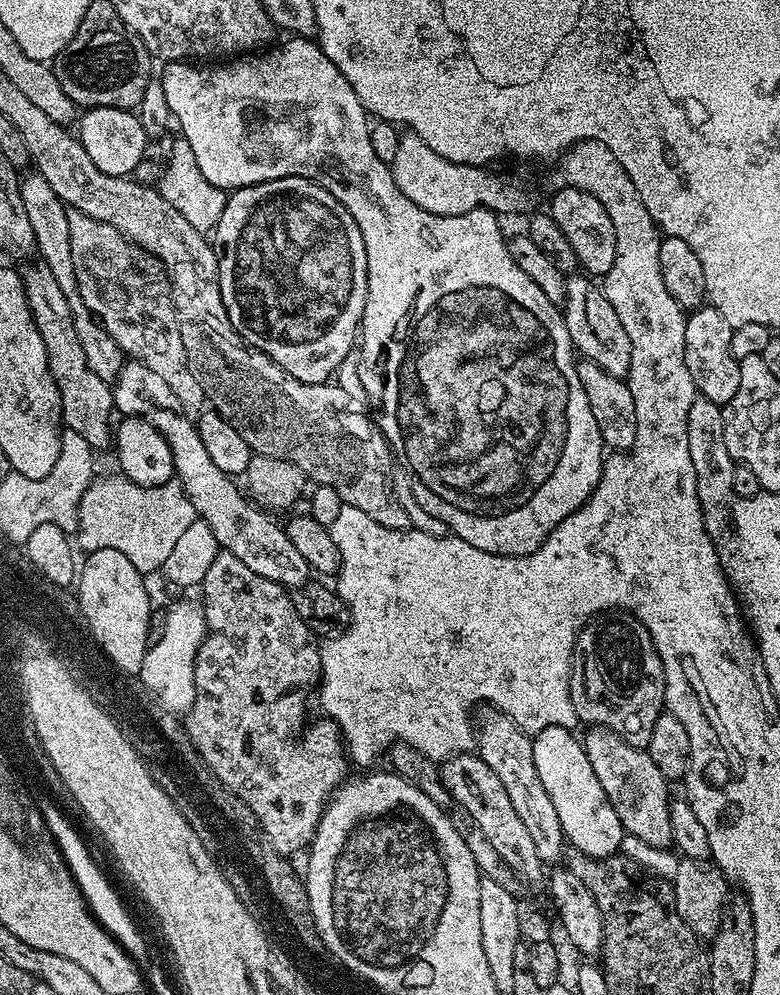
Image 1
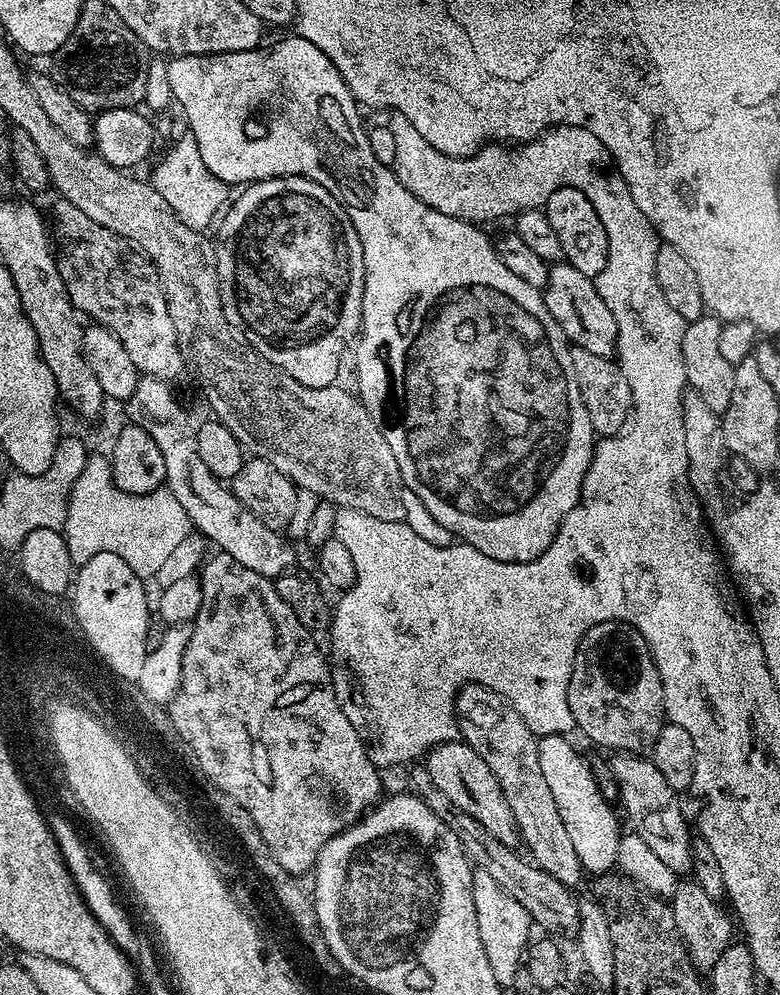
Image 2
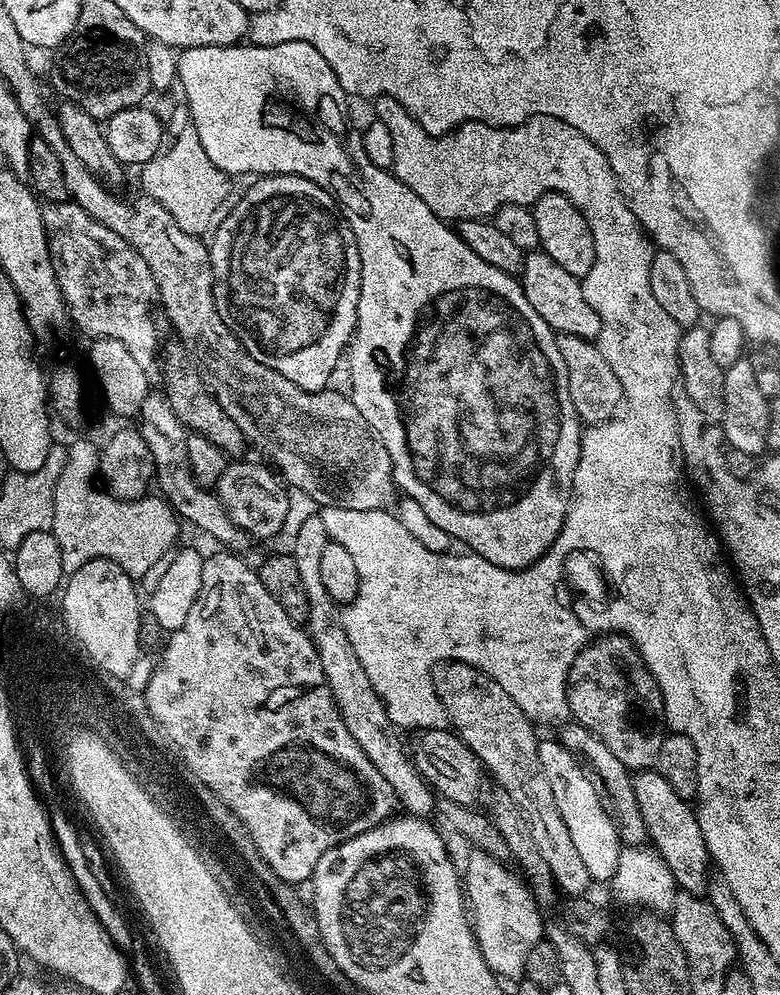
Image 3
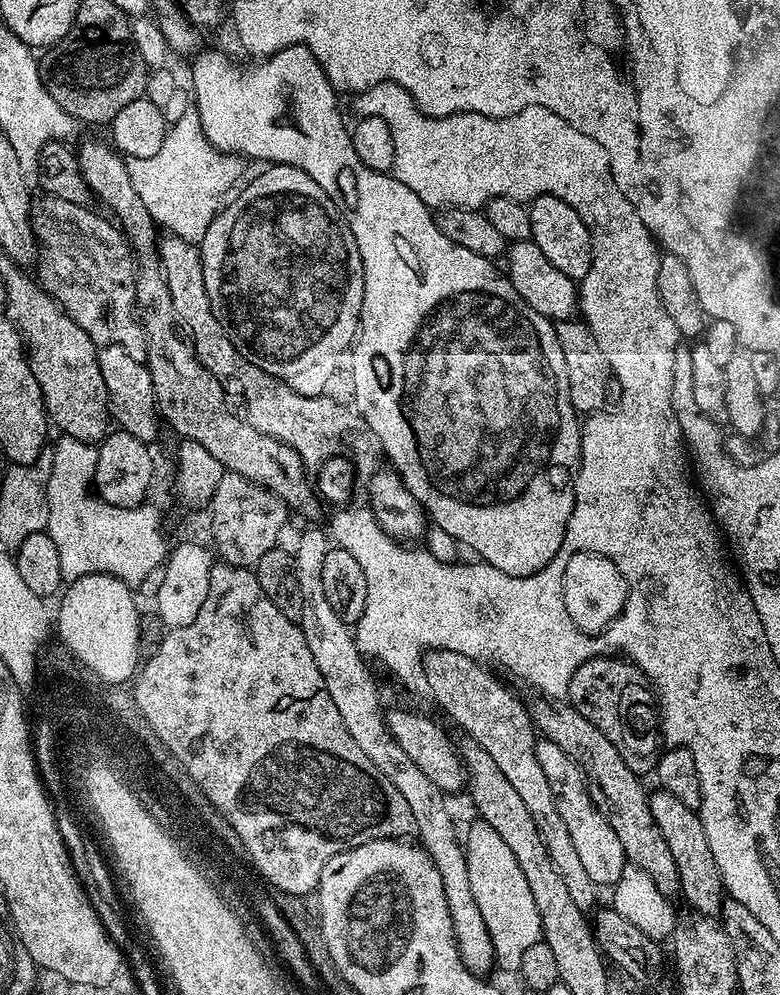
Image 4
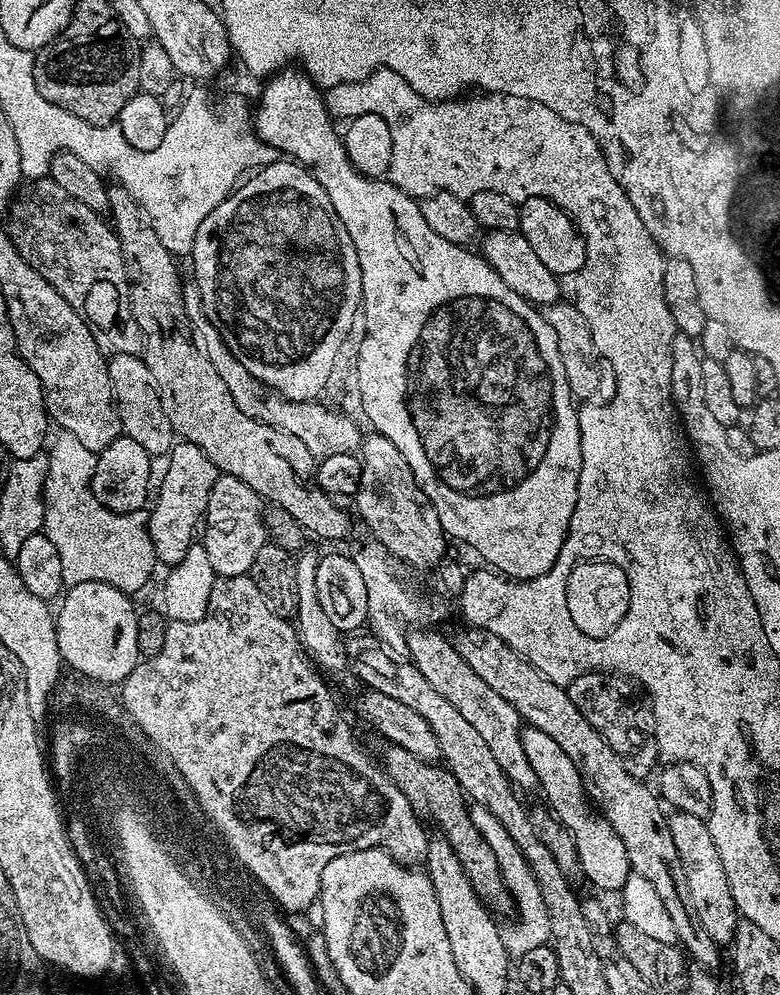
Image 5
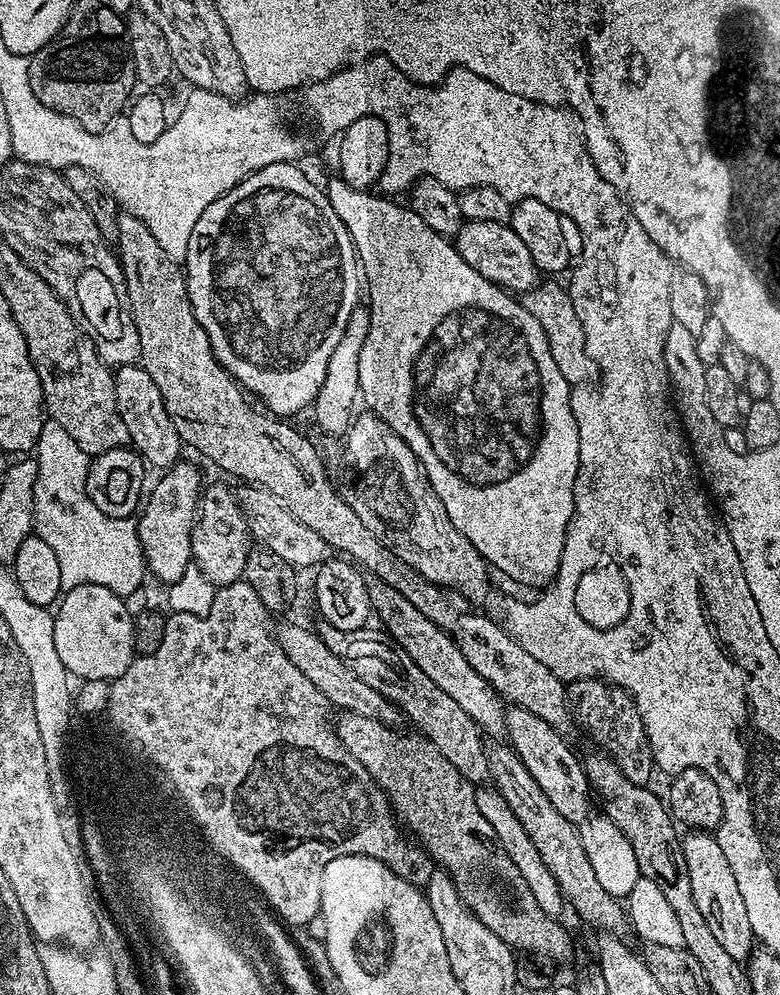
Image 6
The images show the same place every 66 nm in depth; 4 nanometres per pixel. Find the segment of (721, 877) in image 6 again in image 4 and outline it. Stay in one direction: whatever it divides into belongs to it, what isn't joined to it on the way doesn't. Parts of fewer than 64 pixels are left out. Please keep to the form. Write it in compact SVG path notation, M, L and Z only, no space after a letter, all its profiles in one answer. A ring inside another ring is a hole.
M663 790L653 791L648 797L650 814L654 814L654 822L658 822L658 830L662 830L662 838L666 838L666 846L670 846L670 855L674 858L674 866L678 866L681 897L688 899L693 913L709 918L719 917L726 893L724 879L720 876L718 862L714 862L714 853L710 851L710 842L706 842L706 830L702 830L699 811L686 802L674 798L674 794Z

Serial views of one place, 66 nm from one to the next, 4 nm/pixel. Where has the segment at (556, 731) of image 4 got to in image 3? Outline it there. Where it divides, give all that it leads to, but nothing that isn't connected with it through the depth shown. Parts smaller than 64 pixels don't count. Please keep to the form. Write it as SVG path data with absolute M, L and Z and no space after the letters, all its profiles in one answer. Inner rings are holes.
M568 722L568 725L558 733L558 739L591 776L594 790L598 790L598 802L602 802L602 810L610 814L610 822L614 822L618 830L621 845L643 845L648 840L648 831L646 822L642 822L642 810L638 810L638 798L634 798L633 773L630 769L622 766L622 762L618 762L616 755L608 749L606 742L602 742L598 734L586 730L586 726Z

